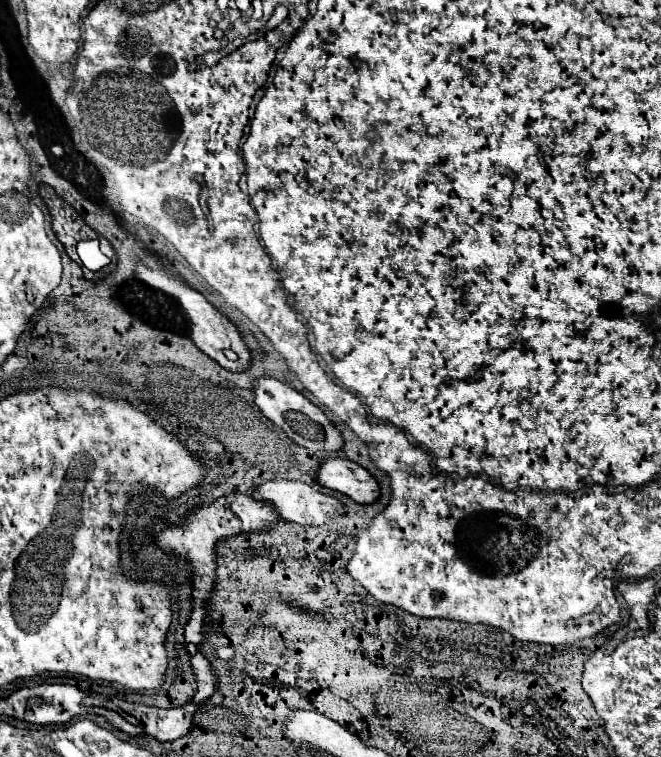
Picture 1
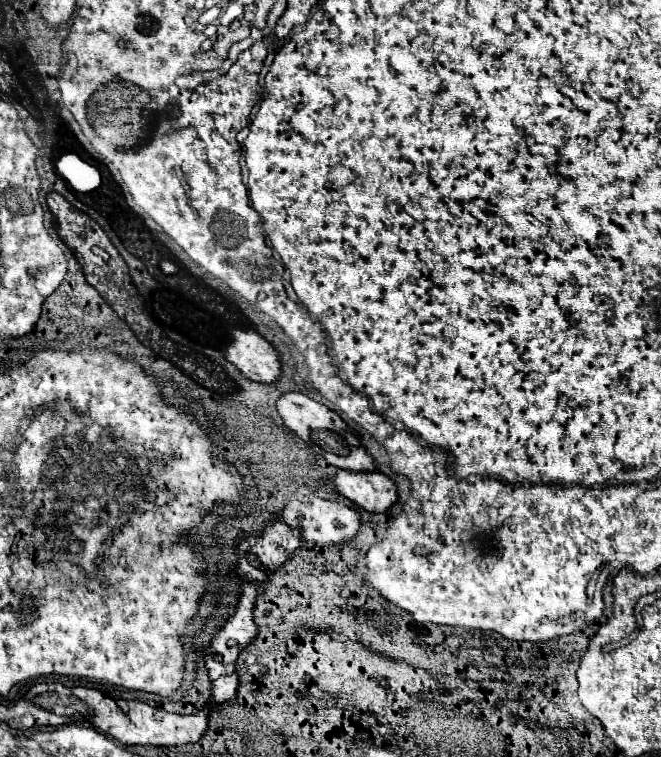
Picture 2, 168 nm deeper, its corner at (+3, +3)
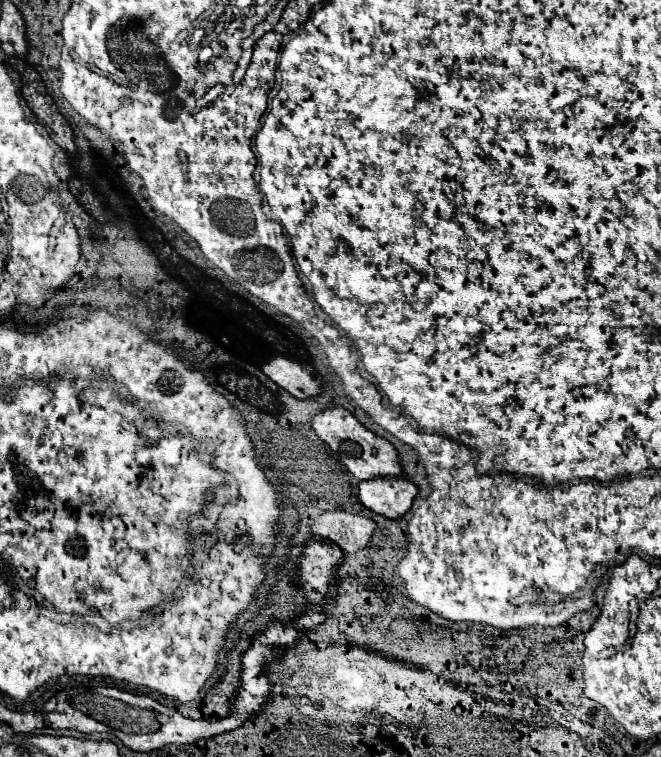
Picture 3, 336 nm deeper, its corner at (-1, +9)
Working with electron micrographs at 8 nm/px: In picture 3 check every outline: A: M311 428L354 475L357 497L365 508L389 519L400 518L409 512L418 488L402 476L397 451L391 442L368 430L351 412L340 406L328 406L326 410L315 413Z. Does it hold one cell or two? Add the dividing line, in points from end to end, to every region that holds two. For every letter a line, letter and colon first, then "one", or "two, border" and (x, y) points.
A: two, border (401, 476), (384, 475), (356, 481)

